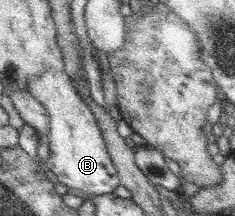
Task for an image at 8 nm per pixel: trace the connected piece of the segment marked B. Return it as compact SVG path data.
M47 69L40 77L33 77L29 81L28 93L48 112L50 155L45 167L57 183L89 195L112 194L119 185L117 171L108 155L95 115L77 92L71 77L65 71Z

